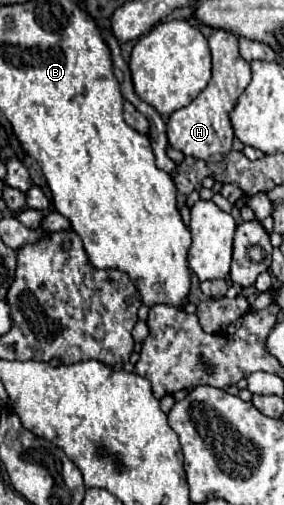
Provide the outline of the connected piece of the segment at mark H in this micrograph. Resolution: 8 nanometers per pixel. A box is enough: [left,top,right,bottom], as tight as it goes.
[168,30,250,164]

